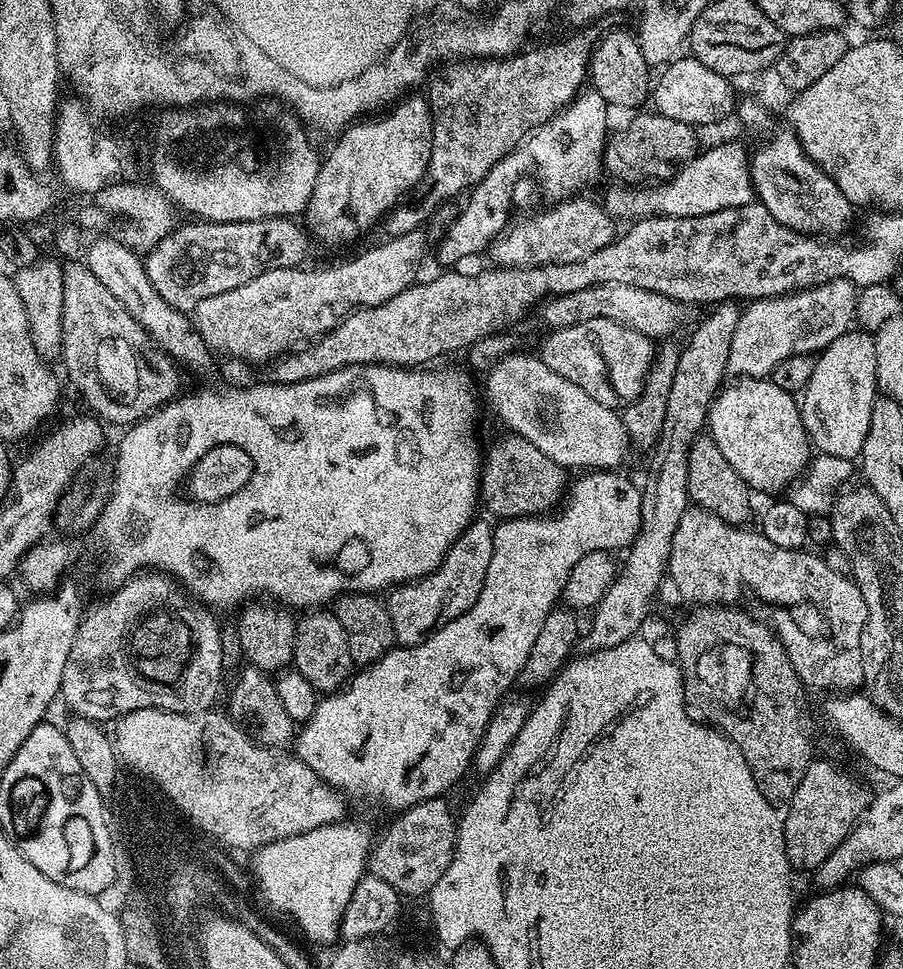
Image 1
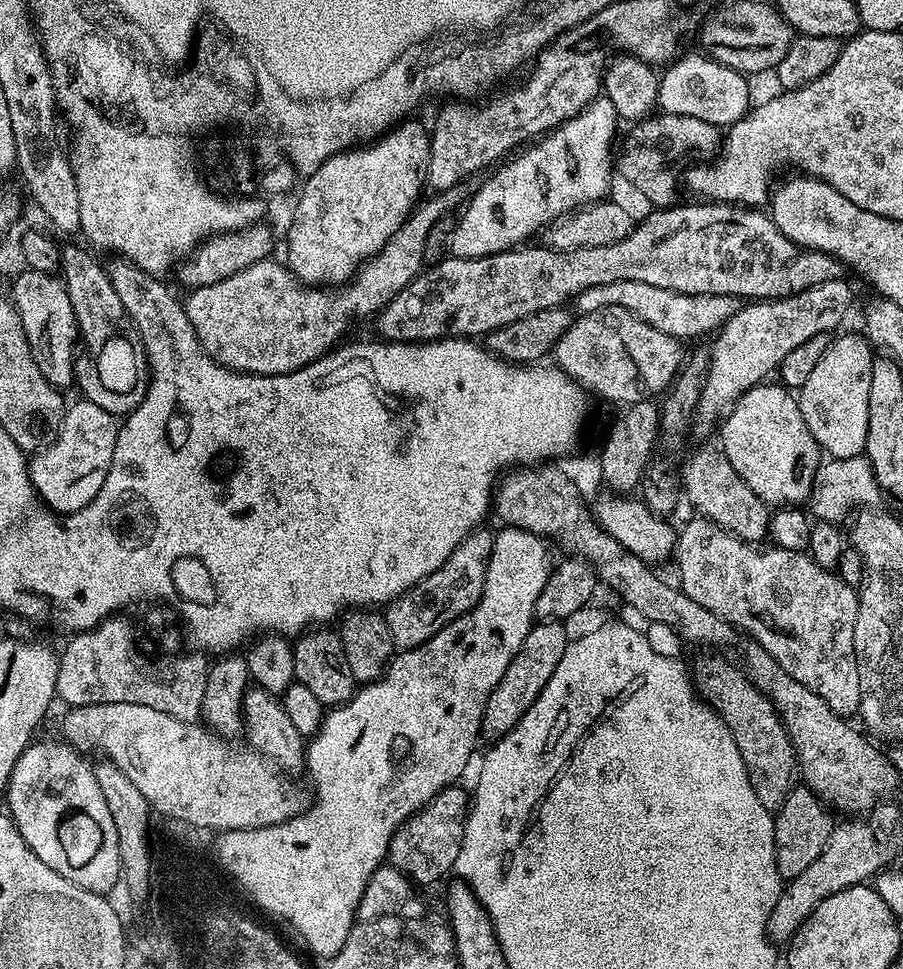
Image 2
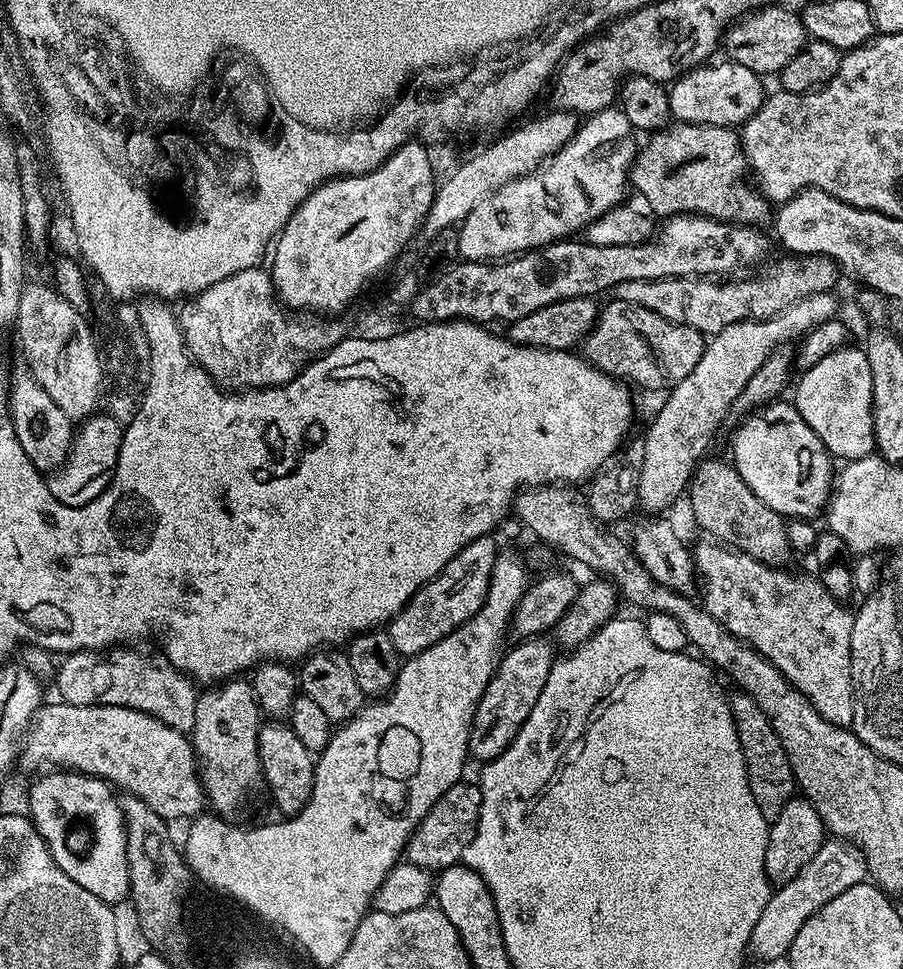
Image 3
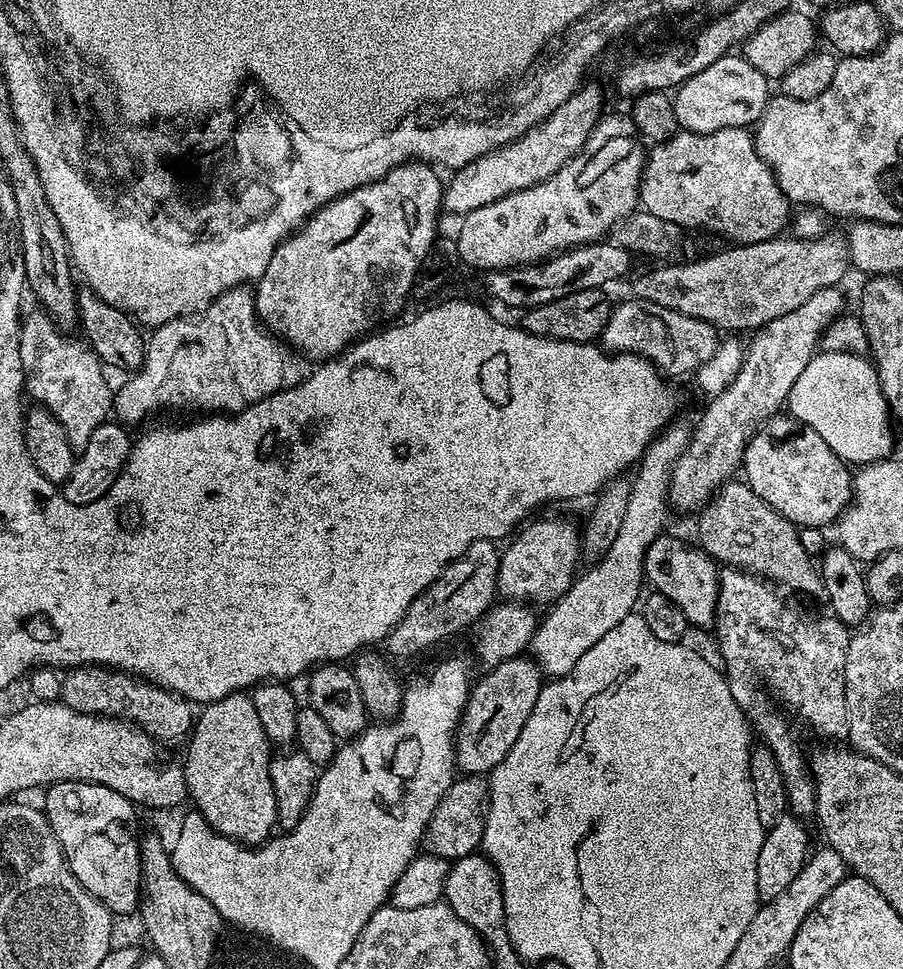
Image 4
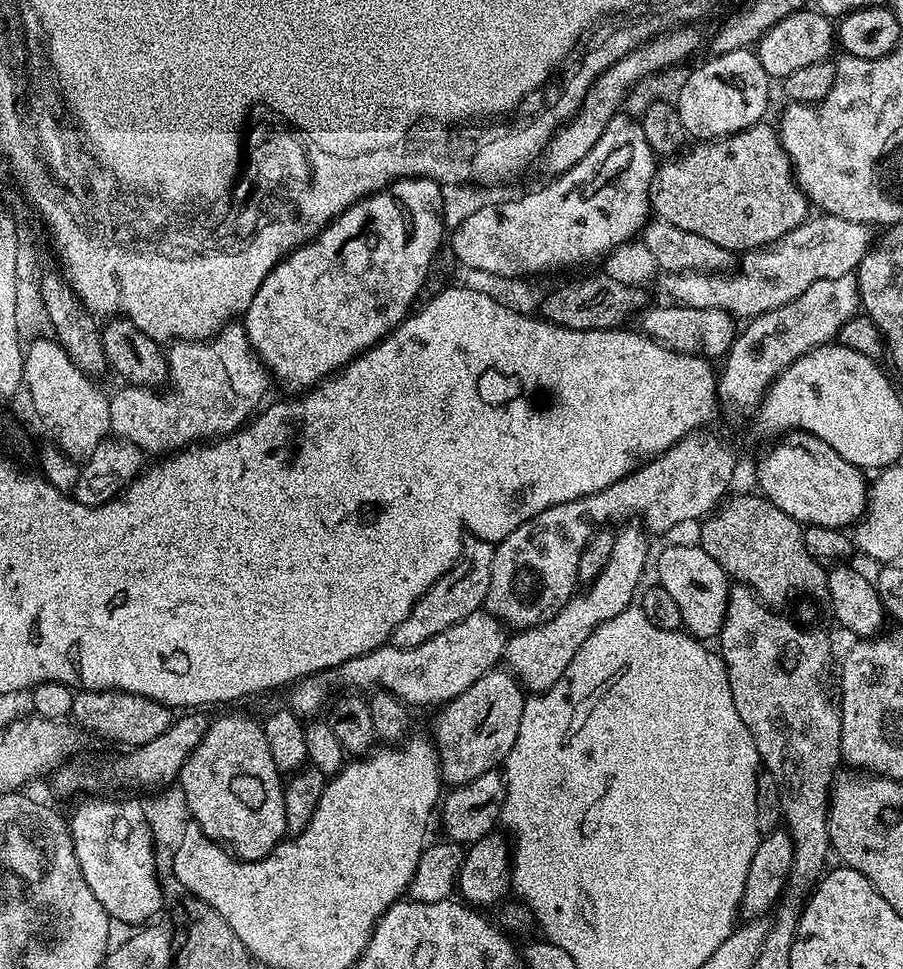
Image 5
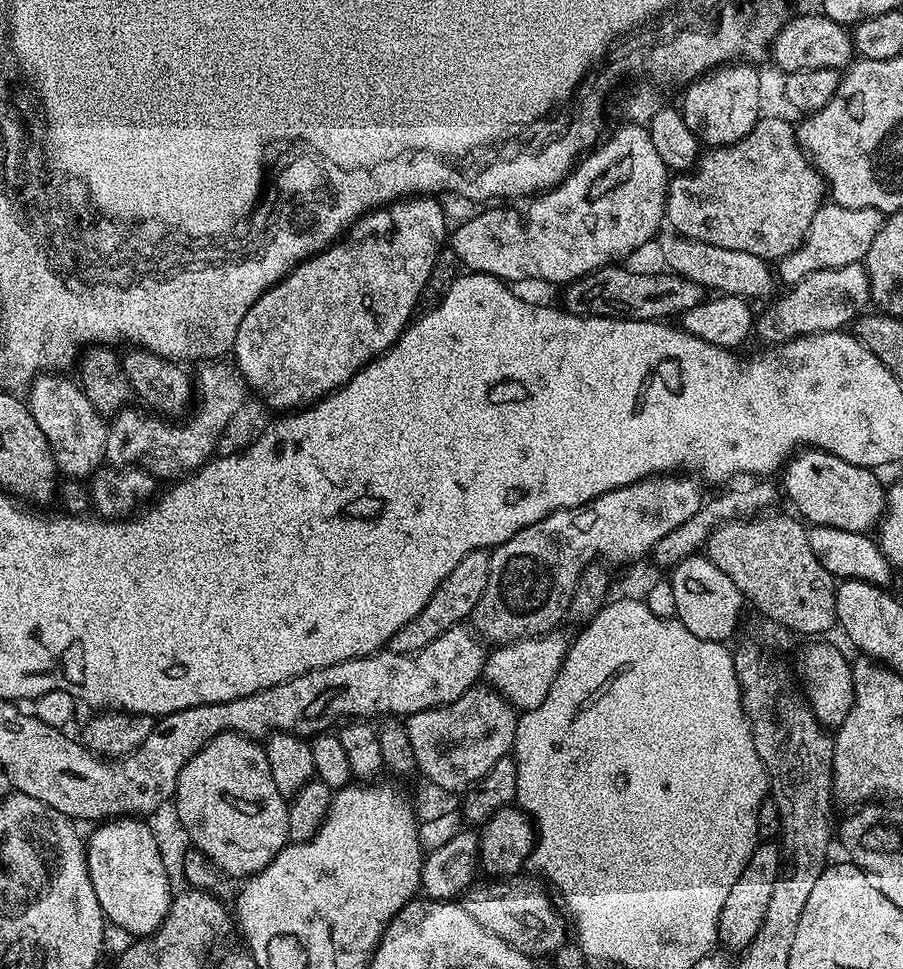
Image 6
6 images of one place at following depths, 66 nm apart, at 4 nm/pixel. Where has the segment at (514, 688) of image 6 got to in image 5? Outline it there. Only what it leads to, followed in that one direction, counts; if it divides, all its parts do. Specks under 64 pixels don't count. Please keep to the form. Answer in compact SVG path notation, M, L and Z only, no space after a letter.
M632 526L621 527L615 533L616 541L614 542L614 550L610 554L610 562L606 562L606 570L602 570L602 574L598 574L598 578L594 578L592 584L577 591L572 599L566 602L566 606L562 606L562 610L558 610L558 614L554 614L554 618L548 623L540 624L536 628L525 628L509 635L508 644L504 648L503 663L506 665L507 671L511 672L529 693L543 694L548 692L550 686L554 686L554 682L558 682L558 678L562 678L562 674L566 674L566 666L570 666L570 662L574 662L574 654L578 654L578 650L582 650L582 642L586 642L586 638L590 638L590 634L594 634L594 630L598 626L602 626L602 622L622 614L622 610L633 607L635 600L632 599L636 596L640 575L643 574L644 567L647 564L649 567L650 564L650 556L648 560L648 539L650 536L643 527L628 527Z

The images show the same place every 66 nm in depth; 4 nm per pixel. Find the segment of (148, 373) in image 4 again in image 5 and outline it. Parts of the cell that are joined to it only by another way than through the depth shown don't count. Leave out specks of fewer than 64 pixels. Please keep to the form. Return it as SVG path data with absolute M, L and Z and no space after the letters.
M243 323L225 324L211 340L176 342L169 348L172 349L166 352L168 378L163 390L120 386L116 393L111 393L108 430L115 439L132 444L141 453L175 454L193 442L229 436L249 423L253 413L265 403L270 377L256 359Z

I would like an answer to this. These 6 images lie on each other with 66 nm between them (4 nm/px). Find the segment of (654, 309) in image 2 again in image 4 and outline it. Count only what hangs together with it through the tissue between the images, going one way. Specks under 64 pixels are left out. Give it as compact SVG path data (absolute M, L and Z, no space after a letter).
M784 234L775 240L741 244L729 249L729 252L718 252L714 256L706 257L705 260L692 260L689 264L664 262L659 266L652 266L656 268L642 273L633 282L631 295L637 300L666 306L666 310L678 310L678 314L686 314L690 318L702 318L717 330L723 330L728 334L748 331L751 333L774 322L774 318L782 318L782 314L790 314L790 310L798 310L798 306L802 306L802 302L806 302L810 294L818 294L818 290L837 287L841 283L839 280L850 272L845 241L835 240L831 234L818 236L814 240L801 240L795 235Z

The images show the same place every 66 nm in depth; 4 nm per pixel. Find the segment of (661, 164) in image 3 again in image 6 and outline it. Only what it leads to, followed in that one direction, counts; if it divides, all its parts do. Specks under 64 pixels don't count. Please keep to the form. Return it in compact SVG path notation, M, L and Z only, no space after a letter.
M764 114L746 138L727 148L705 151L695 168L669 179L664 215L667 227L672 227L669 229L675 235L710 242L710 246L722 246L722 250L742 250L742 254L779 262L800 247L810 230L810 222L814 222L814 214L818 214L825 200L826 181L801 148L797 125L780 116Z

